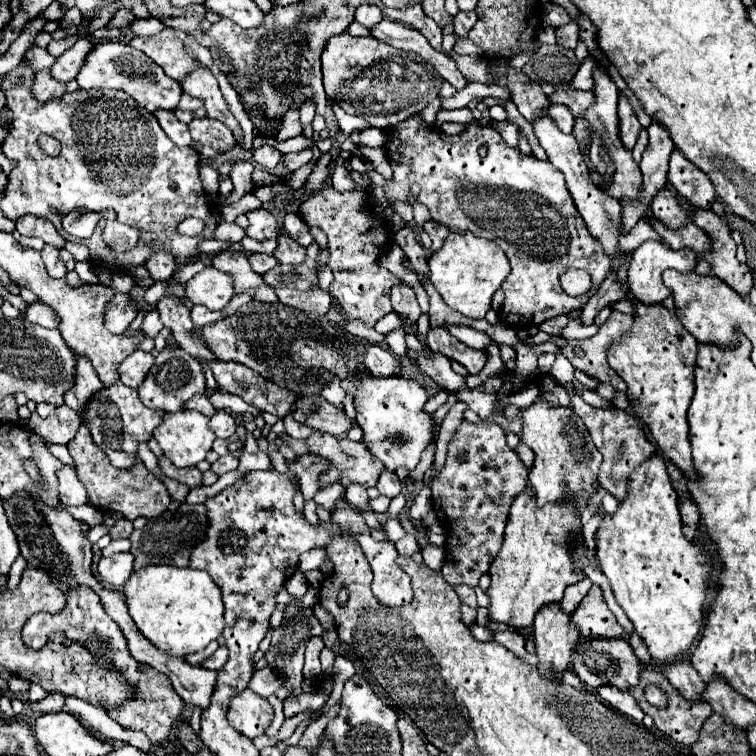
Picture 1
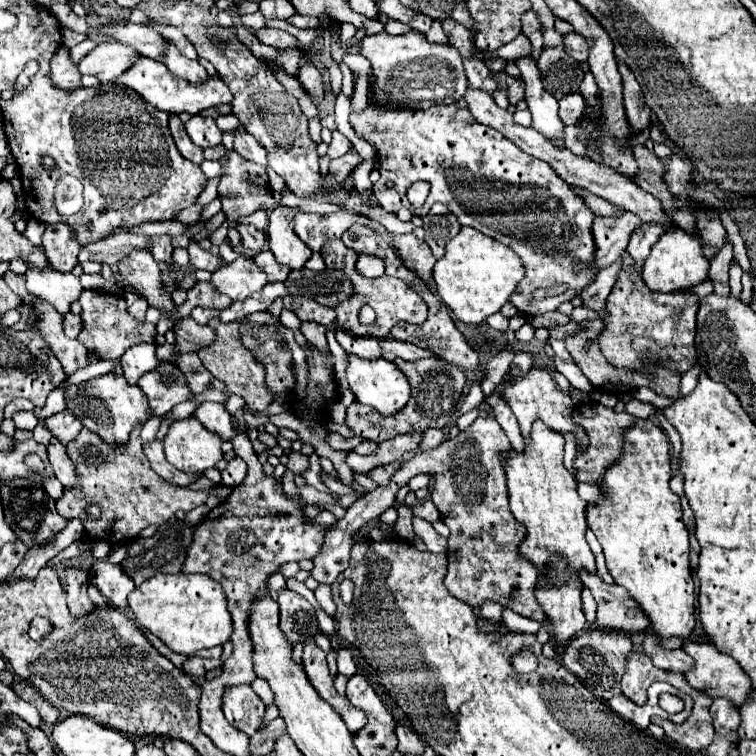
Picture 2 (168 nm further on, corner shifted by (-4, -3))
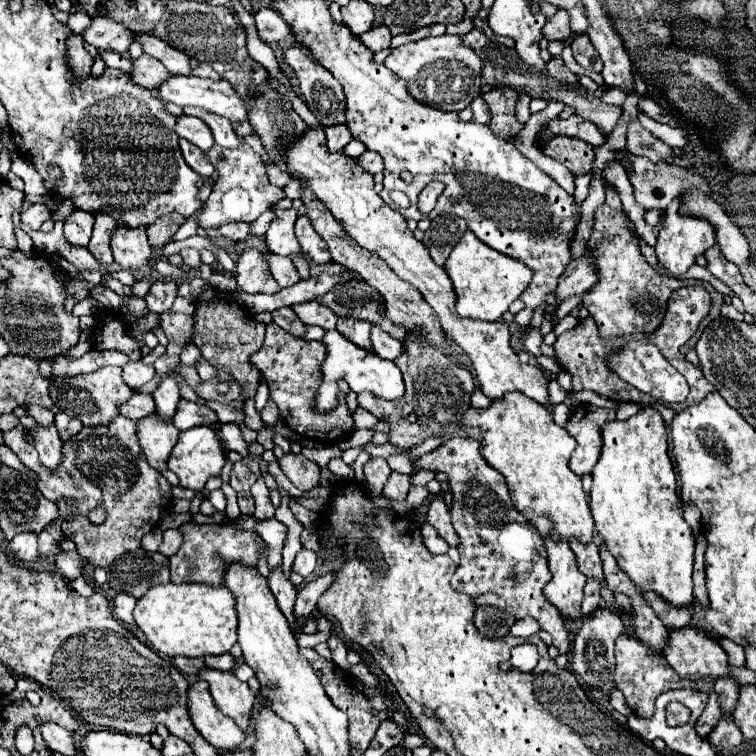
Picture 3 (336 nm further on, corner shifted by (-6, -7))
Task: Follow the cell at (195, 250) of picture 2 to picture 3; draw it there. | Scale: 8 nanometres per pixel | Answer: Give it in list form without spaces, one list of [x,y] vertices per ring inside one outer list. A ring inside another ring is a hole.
[[[183,249],[183,251],[181,251],[181,257],[183,257],[183,263],[185,263],[187,267],[193,267],[193,269],[197,269],[197,267],[201,265],[199,251],[197,251],[197,249]]]

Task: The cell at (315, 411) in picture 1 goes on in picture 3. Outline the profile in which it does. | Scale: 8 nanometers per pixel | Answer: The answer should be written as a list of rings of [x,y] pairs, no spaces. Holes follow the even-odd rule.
[[[405,341],[407,351],[395,359],[397,367],[405,371],[405,395],[399,403],[387,403],[385,399],[375,399],[373,395],[359,395],[359,407],[373,413],[377,419],[389,423],[387,439],[395,447],[409,449],[429,437],[455,437],[461,431],[461,419],[469,409],[469,397],[475,389],[473,375],[453,363],[443,351],[419,341]],[[385,407],[395,407],[387,413]]]

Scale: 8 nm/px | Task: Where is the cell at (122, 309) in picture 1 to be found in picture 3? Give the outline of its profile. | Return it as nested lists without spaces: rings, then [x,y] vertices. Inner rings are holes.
[[[159,279],[151,285],[145,301],[147,301],[147,309],[155,311],[155,313],[165,313],[171,309],[173,301],[175,301],[175,291],[177,291],[177,283],[171,279]]]

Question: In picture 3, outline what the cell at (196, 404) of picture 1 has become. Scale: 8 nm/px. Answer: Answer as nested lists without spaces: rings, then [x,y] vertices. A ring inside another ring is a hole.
[[[101,367],[95,373],[65,379],[63,383],[55,383],[55,387],[51,387],[51,399],[55,399],[55,405],[65,413],[75,415],[85,427],[109,425],[119,415],[119,405],[127,403],[131,395],[133,391],[127,387],[127,383],[123,383],[121,367]]]

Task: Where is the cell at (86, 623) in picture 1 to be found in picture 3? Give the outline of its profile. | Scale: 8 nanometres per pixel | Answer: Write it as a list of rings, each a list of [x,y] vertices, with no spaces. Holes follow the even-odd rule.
[[[67,551],[67,553],[57,555],[55,565],[67,581],[75,581],[83,575],[83,559],[79,557],[77,551]]]

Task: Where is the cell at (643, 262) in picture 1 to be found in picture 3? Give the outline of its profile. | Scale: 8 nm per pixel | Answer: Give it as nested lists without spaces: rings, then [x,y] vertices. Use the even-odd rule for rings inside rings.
[[[679,197],[673,199],[671,205],[667,207],[667,219],[665,219],[665,223],[659,231],[657,243],[655,243],[655,253],[657,253],[659,265],[673,277],[679,277],[695,263],[697,255],[703,255],[713,243],[715,243],[715,231],[713,231],[711,223],[707,223],[703,219],[691,219],[691,217],[679,215]]]

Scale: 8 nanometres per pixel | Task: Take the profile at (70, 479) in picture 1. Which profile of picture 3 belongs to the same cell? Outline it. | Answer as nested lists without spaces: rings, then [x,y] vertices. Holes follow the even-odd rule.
[[[55,425],[51,427],[37,427],[35,431],[31,431],[33,439],[35,439],[35,449],[39,453],[39,461],[49,467],[49,469],[57,469],[61,459],[63,459],[63,441],[59,439],[59,433],[55,429]]]

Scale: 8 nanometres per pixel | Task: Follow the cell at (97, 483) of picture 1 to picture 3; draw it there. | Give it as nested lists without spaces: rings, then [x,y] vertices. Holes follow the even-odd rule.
[[[119,415],[111,427],[83,427],[75,439],[63,445],[63,463],[55,471],[39,465],[37,451],[23,439],[21,429],[3,433],[3,445],[7,445],[25,467],[35,471],[37,487],[45,499],[53,503],[61,499],[75,503],[77,513],[65,515],[63,531],[77,545],[77,553],[93,567],[107,569],[119,555],[135,551],[141,545],[141,537],[157,525],[171,501],[171,483],[143,459],[137,423],[129,417]],[[97,505],[107,509],[103,525],[91,525],[87,521],[87,513]]]

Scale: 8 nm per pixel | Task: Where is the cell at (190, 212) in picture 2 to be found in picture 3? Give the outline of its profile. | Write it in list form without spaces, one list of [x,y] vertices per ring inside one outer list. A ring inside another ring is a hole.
[[[171,213],[171,215],[165,215],[163,219],[157,219],[155,223],[151,223],[151,227],[147,227],[147,237],[149,237],[149,245],[153,249],[161,249],[163,245],[167,245],[175,231],[183,225],[185,217],[177,215],[177,213]]]

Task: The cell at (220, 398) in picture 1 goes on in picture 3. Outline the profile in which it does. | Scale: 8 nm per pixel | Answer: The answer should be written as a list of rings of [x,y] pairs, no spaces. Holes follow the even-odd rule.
[[[189,343],[185,349],[183,349],[183,355],[181,355],[181,363],[183,365],[197,365],[197,359],[201,357],[201,353],[199,353],[199,349],[193,345],[193,343]]]

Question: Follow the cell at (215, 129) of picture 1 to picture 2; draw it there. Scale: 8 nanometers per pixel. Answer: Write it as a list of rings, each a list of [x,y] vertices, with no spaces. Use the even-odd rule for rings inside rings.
[[[193,115],[187,123],[185,123],[187,135],[191,137],[191,141],[195,145],[199,145],[201,149],[207,147],[215,147],[221,143],[221,135],[223,131],[217,127],[215,119],[211,117],[201,117],[201,115]]]

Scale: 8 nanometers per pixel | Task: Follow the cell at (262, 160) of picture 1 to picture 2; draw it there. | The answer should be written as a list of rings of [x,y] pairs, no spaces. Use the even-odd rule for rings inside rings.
[[[233,131],[233,149],[249,159],[249,161],[255,161],[263,167],[267,167],[267,151],[257,143],[257,139],[253,135],[249,135],[247,131]]]

